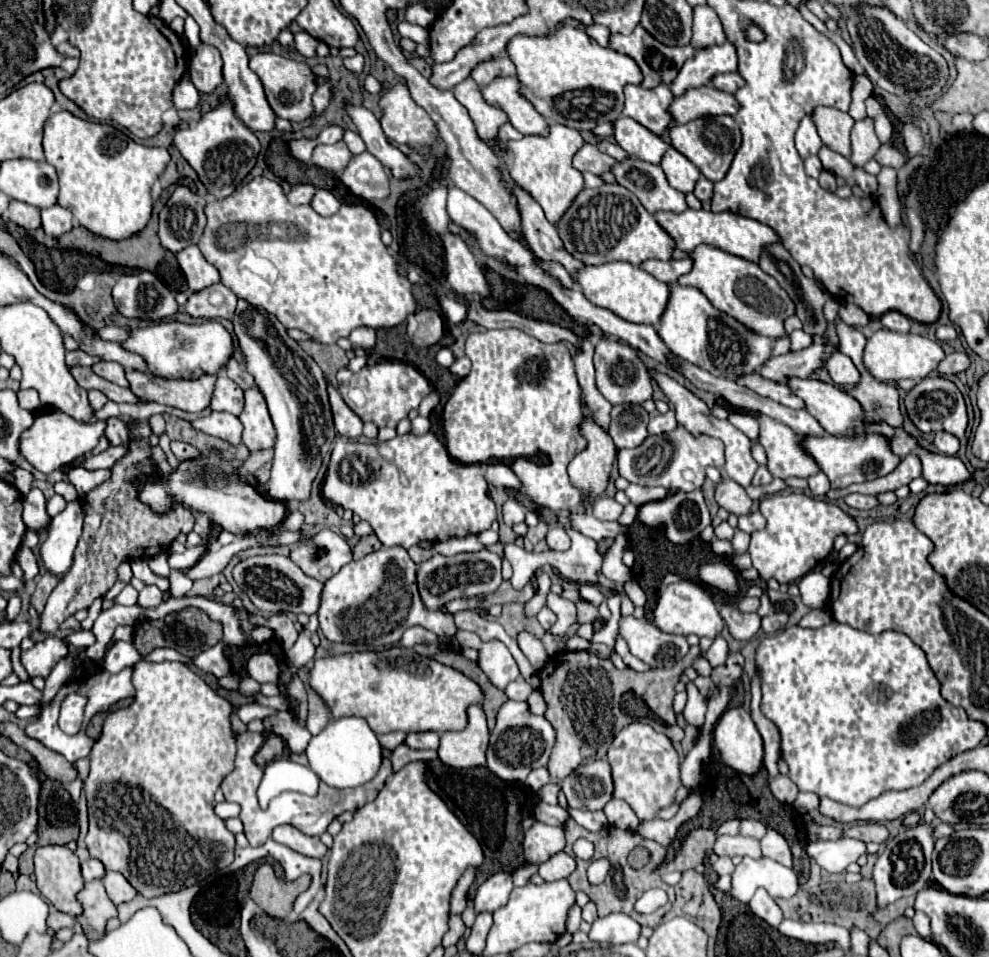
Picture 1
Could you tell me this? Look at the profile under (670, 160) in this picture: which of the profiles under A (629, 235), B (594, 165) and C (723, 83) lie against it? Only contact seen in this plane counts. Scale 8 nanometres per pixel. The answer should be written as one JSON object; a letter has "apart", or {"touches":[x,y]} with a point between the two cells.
{"A":"apart","B":"apart","C":"apart"}

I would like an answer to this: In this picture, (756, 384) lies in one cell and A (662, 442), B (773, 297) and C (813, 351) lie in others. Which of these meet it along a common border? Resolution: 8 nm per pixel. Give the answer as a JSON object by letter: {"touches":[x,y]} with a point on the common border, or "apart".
{"A":"apart","B":"apart","C":{"touches":[771,379]}}

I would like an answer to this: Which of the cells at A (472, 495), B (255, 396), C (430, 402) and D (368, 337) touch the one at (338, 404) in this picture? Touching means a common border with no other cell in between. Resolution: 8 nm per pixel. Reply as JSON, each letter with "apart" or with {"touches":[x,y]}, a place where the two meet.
{"A":{"touches":[347,438]},"B":"apart","C":"apart","D":"apart"}

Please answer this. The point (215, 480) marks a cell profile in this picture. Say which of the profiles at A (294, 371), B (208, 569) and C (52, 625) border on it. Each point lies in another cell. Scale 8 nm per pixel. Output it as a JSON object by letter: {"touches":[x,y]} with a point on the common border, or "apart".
{"A":{"touches":[275,499]},"B":{"touches":[245,536]},"C":{"touches":[153,511]}}

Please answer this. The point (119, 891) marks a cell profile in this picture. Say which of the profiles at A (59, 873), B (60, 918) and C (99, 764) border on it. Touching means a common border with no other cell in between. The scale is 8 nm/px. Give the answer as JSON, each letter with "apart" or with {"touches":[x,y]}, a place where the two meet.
{"A":"apart","B":"apart","C":{"touches":[125,879]}}

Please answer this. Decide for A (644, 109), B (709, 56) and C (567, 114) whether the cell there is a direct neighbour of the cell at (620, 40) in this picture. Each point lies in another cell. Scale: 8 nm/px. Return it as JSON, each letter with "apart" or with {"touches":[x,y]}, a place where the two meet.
{"A":{"touches":[654,87]},"B":{"touches":[681,68]},"C":{"touches":[630,58]}}

